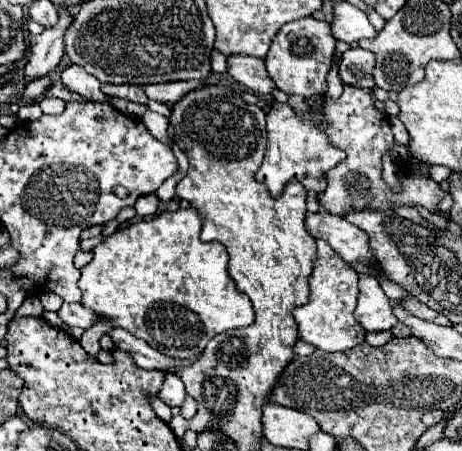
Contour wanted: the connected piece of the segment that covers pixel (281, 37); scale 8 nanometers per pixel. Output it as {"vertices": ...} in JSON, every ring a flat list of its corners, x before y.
{"vertices":[[313,16,285,24,273,38,267,52,267,72,275,80,277,88,285,94,299,94,305,98,327,92,327,74,331,68,331,58,335,52,335,36,329,30,329,22,315,20]]}

